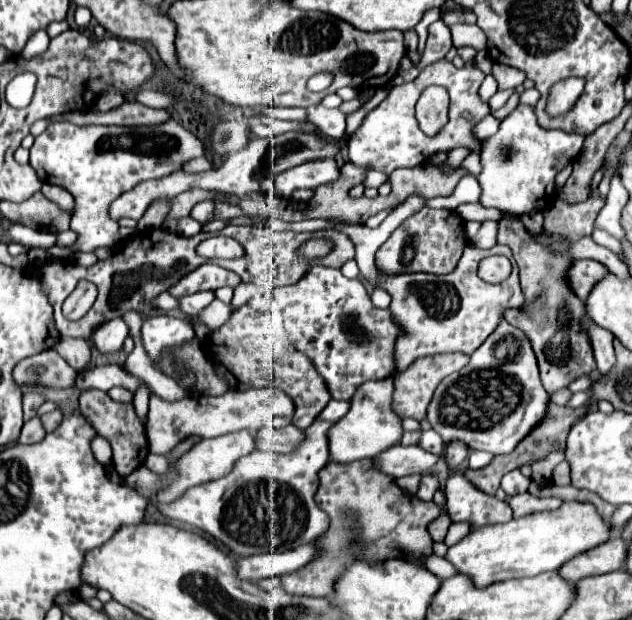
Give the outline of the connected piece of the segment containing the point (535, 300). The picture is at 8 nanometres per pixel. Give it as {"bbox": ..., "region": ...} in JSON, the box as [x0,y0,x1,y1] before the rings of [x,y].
{"bbox":[498,217,596,395],"region":[[[502,217],[498,221],[498,243],[504,243],[512,249],[512,255],[520,269],[520,283],[524,289],[524,307],[520,309],[506,309],[504,319],[522,329],[528,339],[532,341],[532,349],[538,359],[540,379],[548,395],[568,387],[574,379],[582,375],[590,375],[596,369],[596,361],[592,357],[592,347],[588,335],[580,329],[578,321],[586,313],[584,303],[570,291],[566,283],[566,269],[570,267],[572,259],[568,257],[566,249],[570,243],[552,245],[556,251],[536,243],[528,231],[524,229],[520,219]]]}

